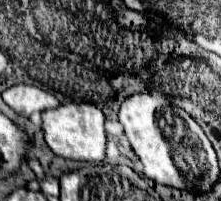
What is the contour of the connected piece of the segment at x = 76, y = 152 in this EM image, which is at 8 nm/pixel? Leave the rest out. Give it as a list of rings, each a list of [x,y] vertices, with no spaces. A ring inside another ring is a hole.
[[[68,102],[60,104],[58,108],[42,112],[42,130],[46,136],[48,146],[54,154],[68,158],[68,160],[82,160],[82,162],[102,162],[106,150],[106,134],[104,134],[104,114],[100,108],[82,102]]]

